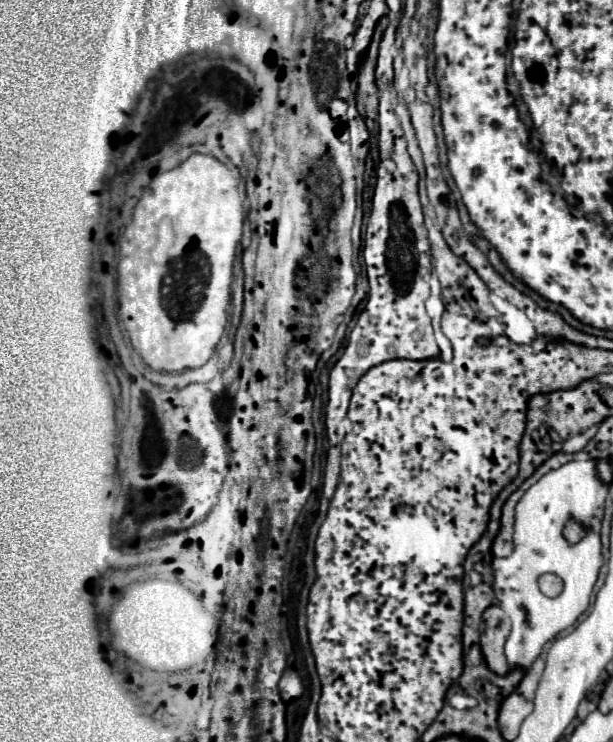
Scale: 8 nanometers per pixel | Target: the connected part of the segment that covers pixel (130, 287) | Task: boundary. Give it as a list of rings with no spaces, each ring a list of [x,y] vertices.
[[[191,155],[179,167],[155,175],[145,189],[127,231],[129,241],[121,249],[117,297],[119,317],[129,333],[131,345],[151,369],[159,373],[181,373],[205,365],[213,355],[227,325],[233,259],[241,241],[243,219],[245,209],[237,191],[237,179],[211,155]]]

